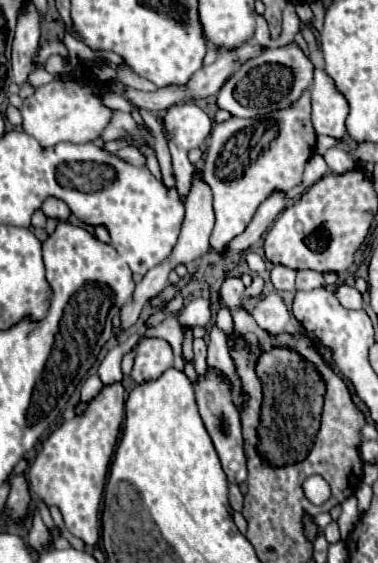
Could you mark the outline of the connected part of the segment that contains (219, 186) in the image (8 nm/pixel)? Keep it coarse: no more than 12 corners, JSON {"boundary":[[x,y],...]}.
{"boundary":[[310,90],[212,128],[204,180],[222,254],[314,154]]}

